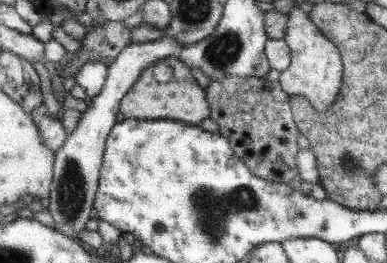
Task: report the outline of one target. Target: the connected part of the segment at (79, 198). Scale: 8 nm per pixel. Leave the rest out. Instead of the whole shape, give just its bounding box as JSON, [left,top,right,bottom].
[47,35,180,245]

